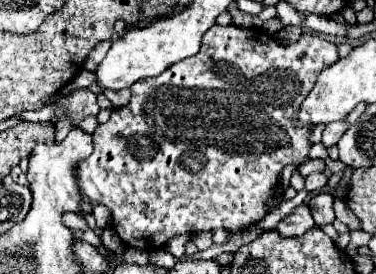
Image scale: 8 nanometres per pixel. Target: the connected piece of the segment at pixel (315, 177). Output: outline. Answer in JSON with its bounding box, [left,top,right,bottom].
[305,173,327,193]

